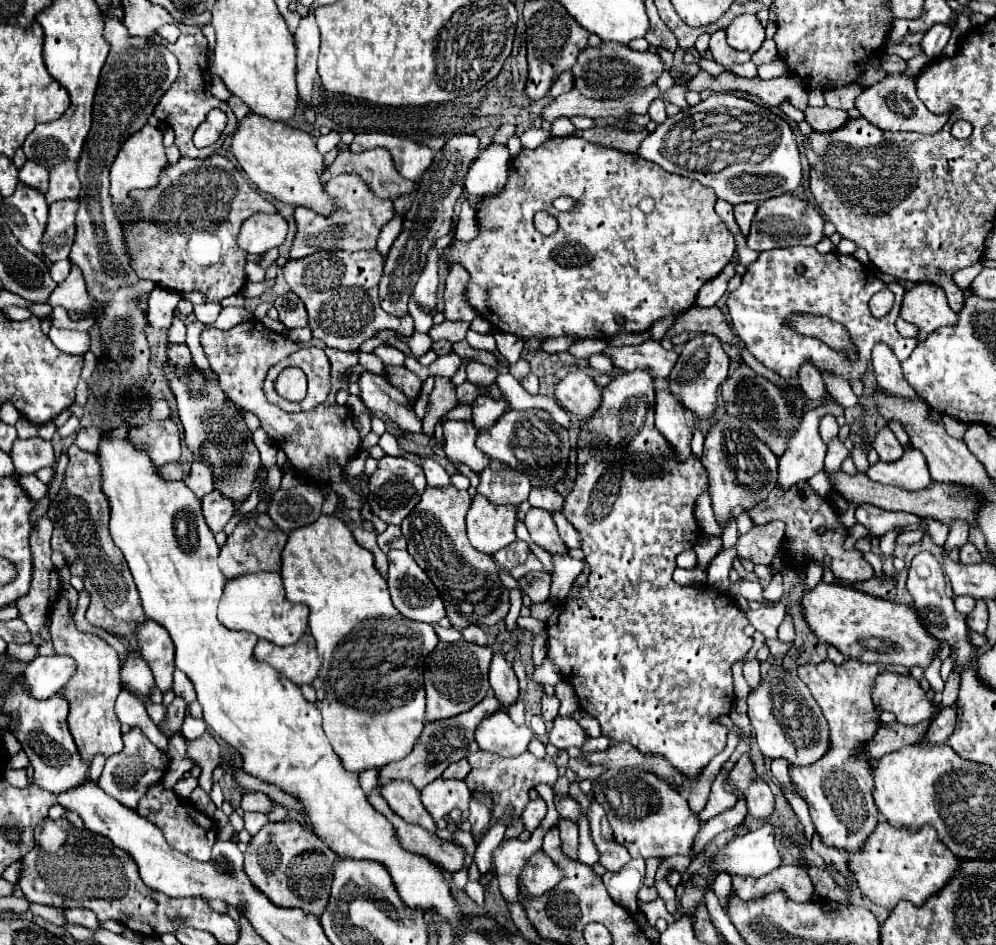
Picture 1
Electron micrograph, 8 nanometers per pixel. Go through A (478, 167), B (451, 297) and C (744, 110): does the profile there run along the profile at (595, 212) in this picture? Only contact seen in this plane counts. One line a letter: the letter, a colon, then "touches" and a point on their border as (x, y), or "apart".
A: touches (504, 185)
B: touches (467, 286)
C: touches (679, 175)

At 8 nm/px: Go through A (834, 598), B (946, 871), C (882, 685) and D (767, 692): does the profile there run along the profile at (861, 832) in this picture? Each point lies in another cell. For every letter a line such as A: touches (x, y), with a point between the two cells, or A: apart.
A: touches (864, 661)
B: touches (867, 838)
C: touches (871, 692)
D: touches (823, 715)

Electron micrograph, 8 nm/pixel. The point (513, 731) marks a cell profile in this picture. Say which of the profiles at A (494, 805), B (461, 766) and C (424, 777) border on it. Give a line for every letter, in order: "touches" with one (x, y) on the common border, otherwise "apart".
A: touches (501, 756)
B: apart
C: touches (483, 721)

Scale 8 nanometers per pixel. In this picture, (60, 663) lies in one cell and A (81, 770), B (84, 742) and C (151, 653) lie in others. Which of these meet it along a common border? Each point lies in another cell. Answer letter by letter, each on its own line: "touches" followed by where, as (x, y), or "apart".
A: touches (34, 697)
B: touches (74, 668)
C: apart

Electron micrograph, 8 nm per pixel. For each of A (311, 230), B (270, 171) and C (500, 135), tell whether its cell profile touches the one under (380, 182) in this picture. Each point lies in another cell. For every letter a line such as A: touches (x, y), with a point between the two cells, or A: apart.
A: touches (363, 181)
B: touches (320, 175)
C: apart

